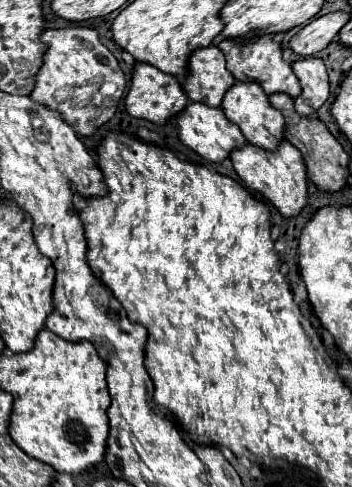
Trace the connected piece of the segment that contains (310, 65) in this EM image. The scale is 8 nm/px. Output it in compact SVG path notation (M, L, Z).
M302 58L292 64L294 74L302 84L302 94L294 100L296 112L300 116L314 116L316 110L330 96L330 82L326 66L320 58Z

